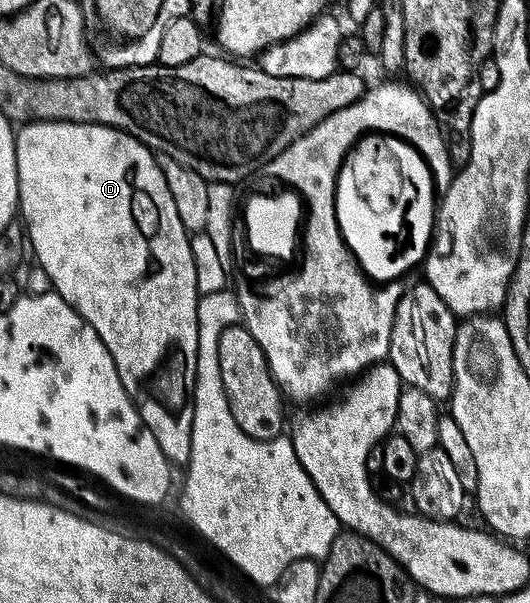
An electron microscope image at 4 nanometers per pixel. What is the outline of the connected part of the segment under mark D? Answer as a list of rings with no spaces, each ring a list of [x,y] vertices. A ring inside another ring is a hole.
[[[26,123],[16,132],[17,140],[17,198],[19,200],[19,215],[23,220],[24,230],[27,232],[27,243],[37,254],[35,259],[36,266],[42,267],[47,273],[47,277],[51,277],[53,282],[53,291],[63,297],[63,301],[67,305],[71,305],[74,310],[79,313],[79,317],[83,317],[83,321],[87,325],[91,325],[95,329],[95,333],[103,341],[103,345],[107,347],[107,352],[111,353],[112,361],[115,361],[115,369],[119,373],[119,381],[123,381],[123,389],[129,398],[133,400],[137,406],[139,417],[143,421],[143,425],[147,429],[151,429],[151,433],[155,437],[155,441],[159,441],[159,449],[163,449],[166,459],[170,464],[181,465],[188,464],[191,457],[191,429],[193,428],[193,386],[195,385],[195,365],[197,364],[197,350],[199,349],[199,325],[197,324],[197,302],[199,292],[197,282],[195,281],[195,257],[191,253],[191,245],[189,244],[191,235],[186,231],[183,221],[179,221],[179,212],[175,209],[175,200],[171,197],[171,189],[167,189],[167,177],[163,177],[163,173],[157,164],[157,155],[150,148],[143,146],[135,137],[131,137],[125,131],[120,131],[117,127],[104,127],[98,123]]]

